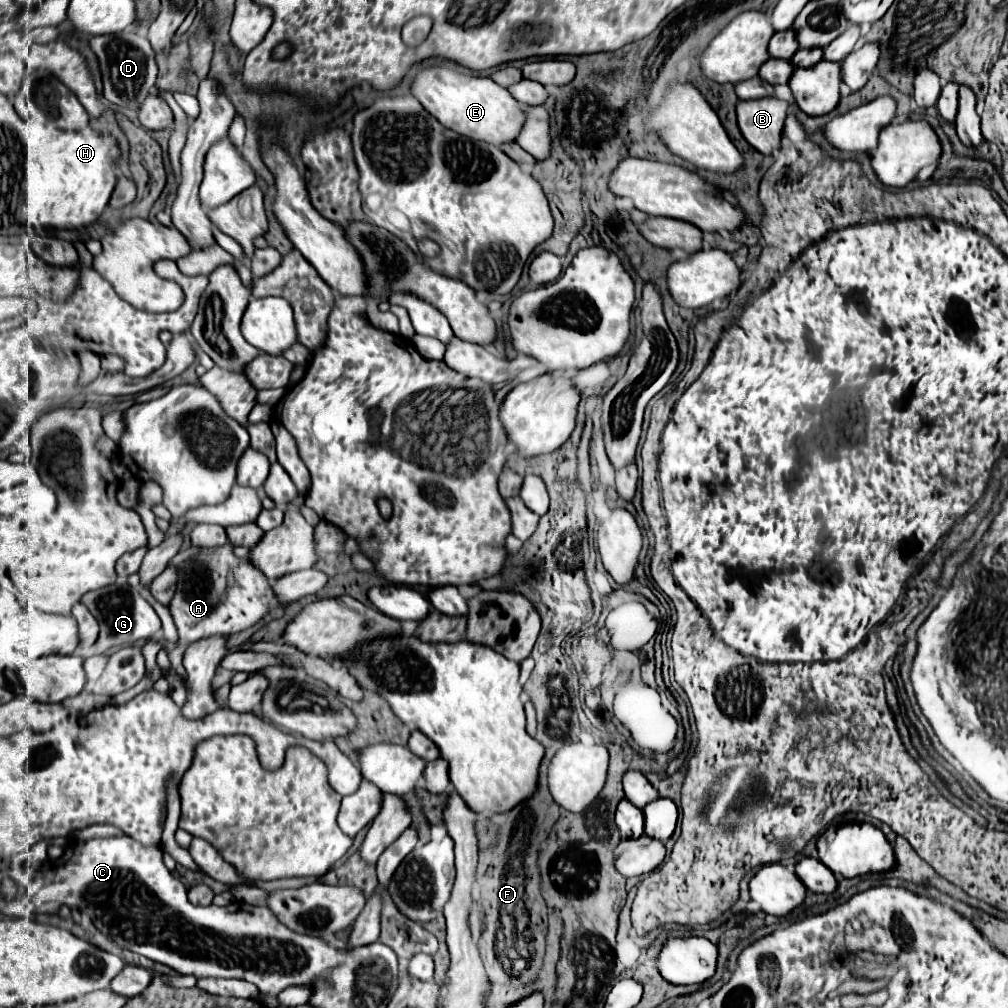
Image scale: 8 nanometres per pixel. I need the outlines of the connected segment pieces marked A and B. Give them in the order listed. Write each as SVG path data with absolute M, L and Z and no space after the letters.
M229 543L221 547L201 547L195 557L191 557L187 563L179 567L177 575L179 575L177 591L173 595L169 611L173 615L173 621L179 633L179 643L195 643L199 639L207 639L213 635L231 635L231 633L243 631L255 625L269 611L269 605L273 601L273 591L269 587L267 577L247 559L235 557L233 547Z
M777 97L751 99L737 103L737 121L743 137L765 155L779 147L783 123L787 117L787 103Z

